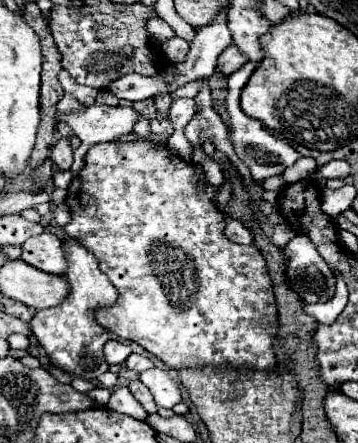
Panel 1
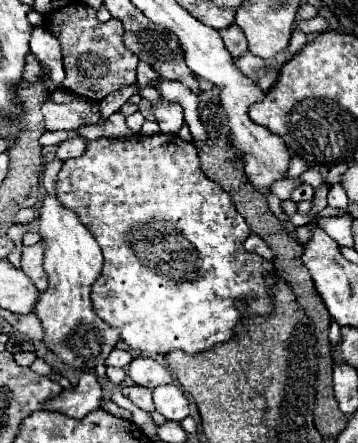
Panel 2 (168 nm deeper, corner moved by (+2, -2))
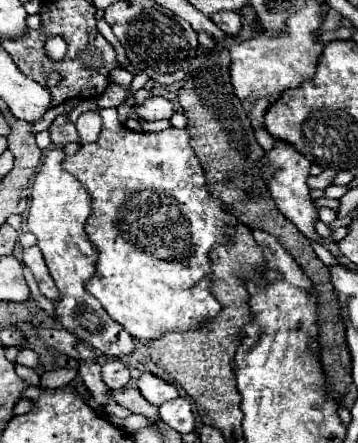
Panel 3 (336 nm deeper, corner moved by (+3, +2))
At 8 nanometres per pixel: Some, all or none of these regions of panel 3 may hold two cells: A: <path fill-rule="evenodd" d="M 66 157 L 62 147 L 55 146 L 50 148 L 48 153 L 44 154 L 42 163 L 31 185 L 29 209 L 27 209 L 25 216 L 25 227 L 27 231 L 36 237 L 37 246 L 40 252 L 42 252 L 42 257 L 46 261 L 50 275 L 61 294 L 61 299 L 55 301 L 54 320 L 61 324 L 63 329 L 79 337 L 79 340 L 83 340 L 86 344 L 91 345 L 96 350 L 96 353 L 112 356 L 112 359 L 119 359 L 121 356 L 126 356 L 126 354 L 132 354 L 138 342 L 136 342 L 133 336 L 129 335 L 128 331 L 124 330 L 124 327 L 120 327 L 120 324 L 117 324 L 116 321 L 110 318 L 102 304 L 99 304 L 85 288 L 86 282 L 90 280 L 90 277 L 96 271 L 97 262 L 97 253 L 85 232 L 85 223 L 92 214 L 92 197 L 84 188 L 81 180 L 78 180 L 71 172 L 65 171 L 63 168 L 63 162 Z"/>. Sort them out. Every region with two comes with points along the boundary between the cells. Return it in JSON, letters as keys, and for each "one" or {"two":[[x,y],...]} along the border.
{"A":"one"}

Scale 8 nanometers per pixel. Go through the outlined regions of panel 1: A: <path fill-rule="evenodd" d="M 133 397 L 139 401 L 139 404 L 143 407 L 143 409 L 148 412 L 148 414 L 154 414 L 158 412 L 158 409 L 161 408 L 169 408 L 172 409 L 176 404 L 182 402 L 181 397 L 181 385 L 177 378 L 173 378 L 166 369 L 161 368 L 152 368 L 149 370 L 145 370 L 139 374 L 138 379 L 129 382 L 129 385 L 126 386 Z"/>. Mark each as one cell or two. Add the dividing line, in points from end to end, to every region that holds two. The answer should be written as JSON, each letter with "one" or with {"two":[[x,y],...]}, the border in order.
{"A":{"two":[[137,379],[150,392],[158,408]]}}

